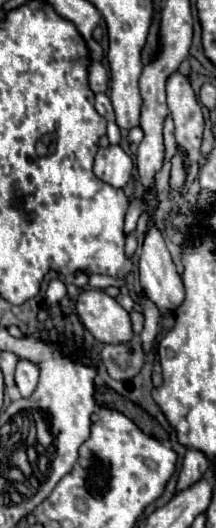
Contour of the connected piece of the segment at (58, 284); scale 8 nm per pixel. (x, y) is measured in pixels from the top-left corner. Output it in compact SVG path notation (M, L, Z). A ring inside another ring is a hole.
M60 279L50 281L50 285L48 285L48 289L46 289L46 303L48 303L48 305L54 305L54 303L58 303L64 295L66 295L66 285L64 285Z

